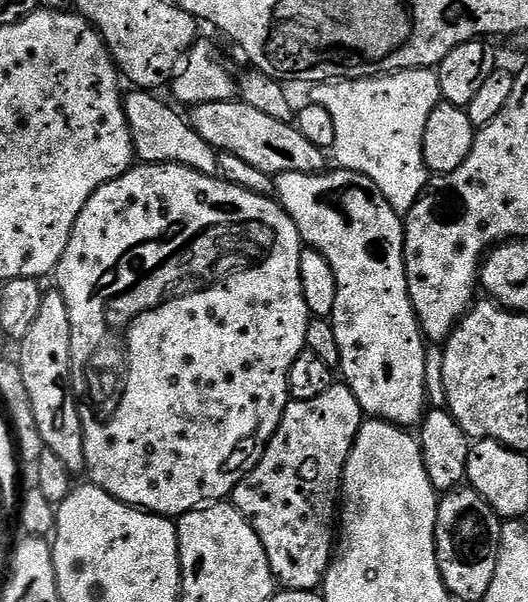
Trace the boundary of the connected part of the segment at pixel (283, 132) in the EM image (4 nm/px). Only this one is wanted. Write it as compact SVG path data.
M233 100L198 104L191 107L190 121L194 132L198 132L198 136L202 136L202 140L216 151L238 156L238 160L246 160L246 164L267 174L319 174L325 169L325 151L310 144L310 140L306 140L292 122L274 120L274 116L266 116L266 112L258 112L258 108L250 108L250 104L245 102Z

